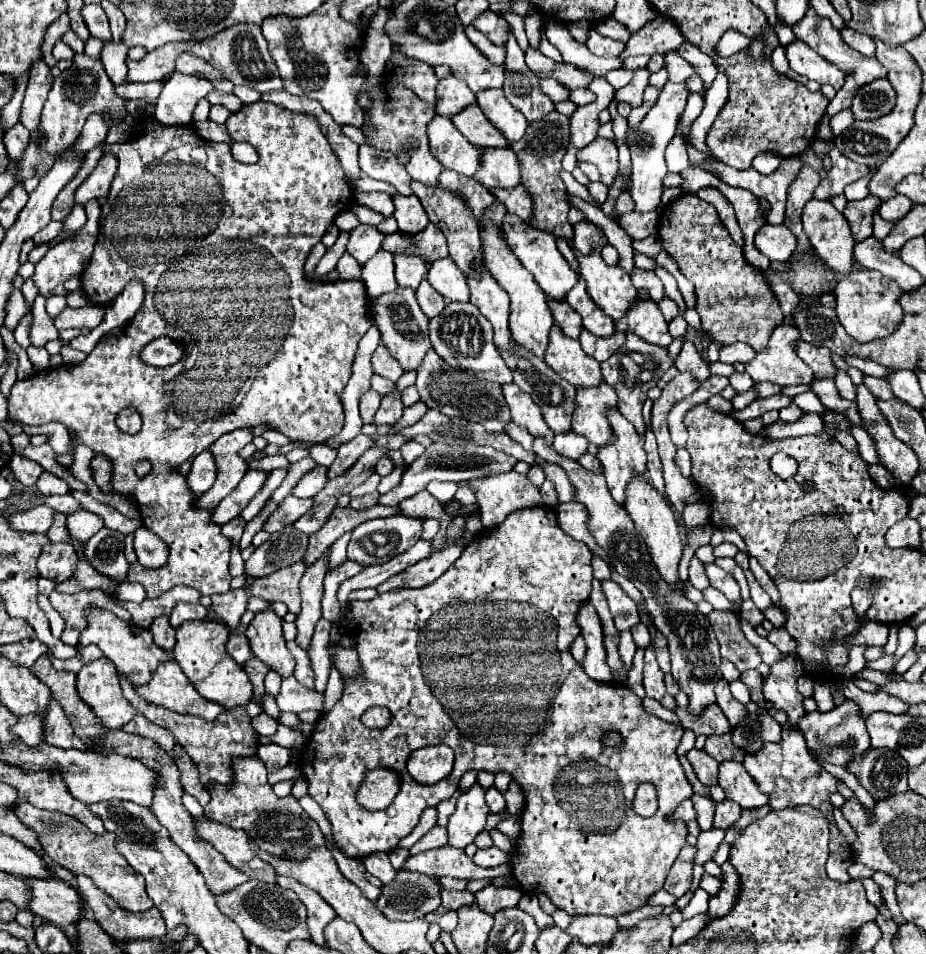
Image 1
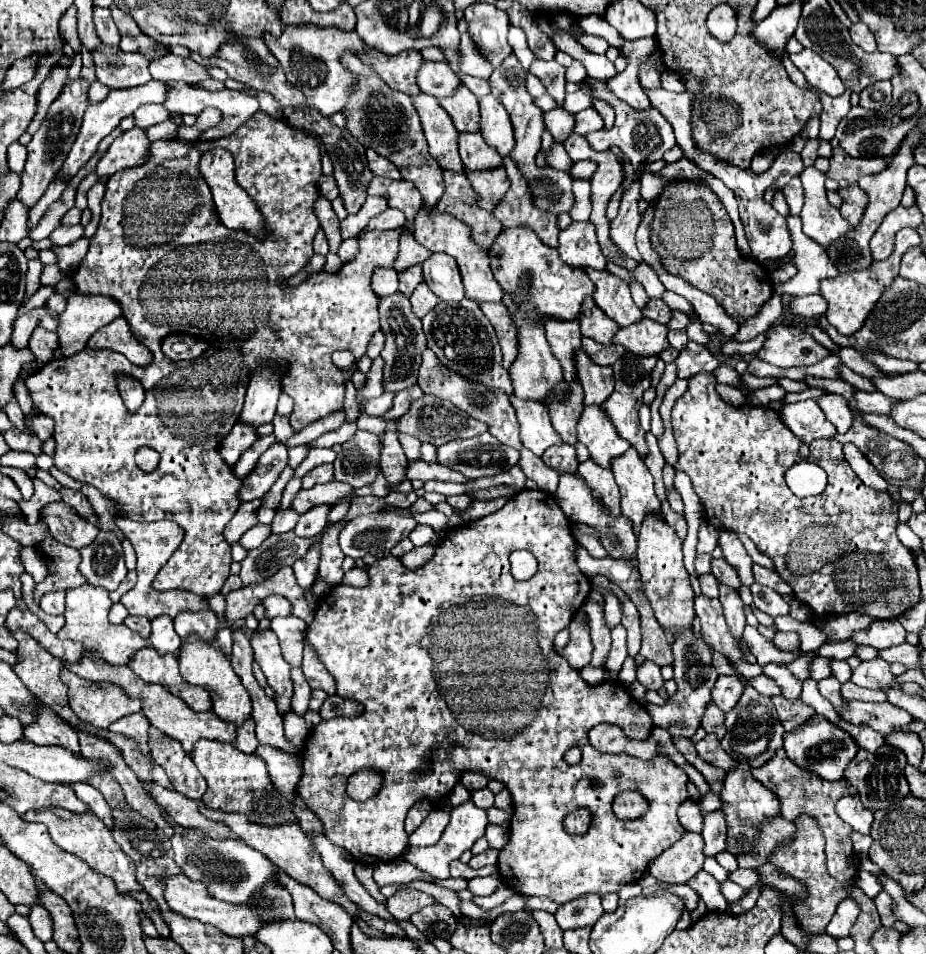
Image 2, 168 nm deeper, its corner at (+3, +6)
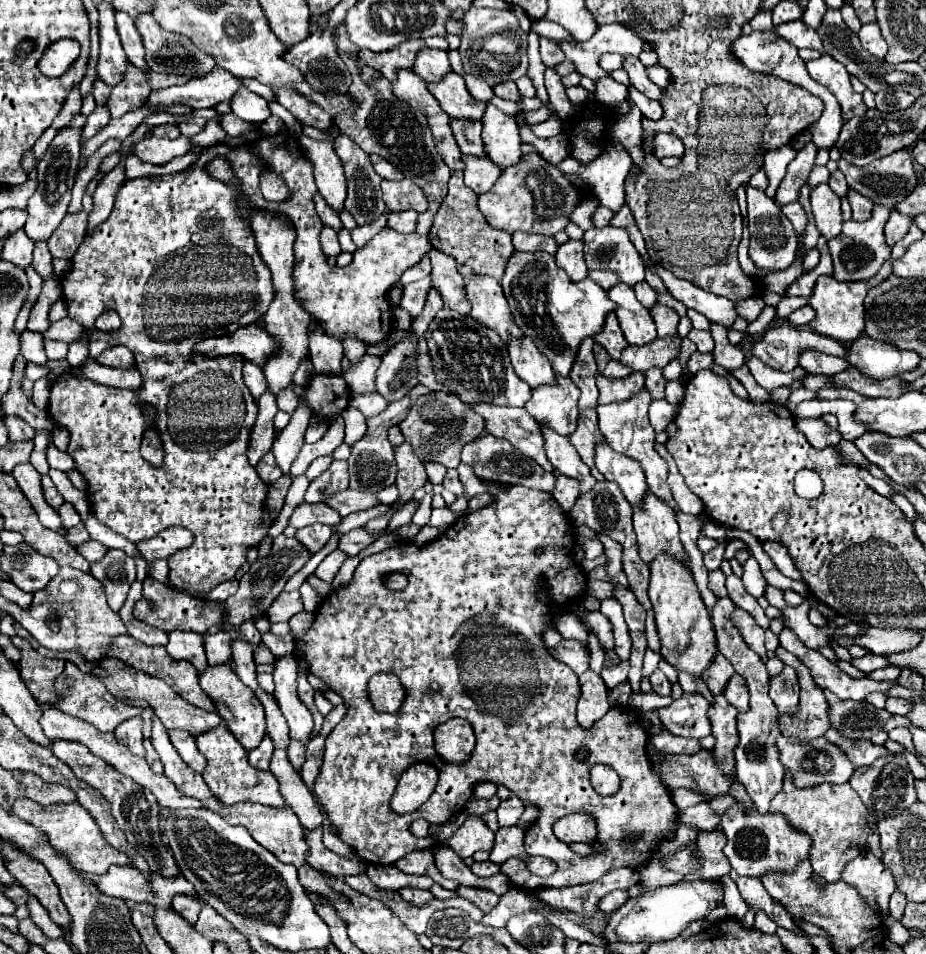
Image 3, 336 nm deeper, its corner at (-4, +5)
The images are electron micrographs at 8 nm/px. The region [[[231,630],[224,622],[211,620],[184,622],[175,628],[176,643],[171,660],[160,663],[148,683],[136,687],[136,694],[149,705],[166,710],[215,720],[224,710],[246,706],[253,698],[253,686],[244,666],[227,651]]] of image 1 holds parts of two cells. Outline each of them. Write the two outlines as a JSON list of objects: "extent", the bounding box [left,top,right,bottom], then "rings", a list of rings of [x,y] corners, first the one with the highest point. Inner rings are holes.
[{"extent":[171,620,253,710],"rings":[[[211,620],[184,622],[175,628],[176,643],[171,658],[180,665],[192,686],[204,699],[224,706],[225,710],[246,706],[253,698],[253,686],[244,666],[239,665],[227,651],[231,630],[224,622]]]},{"extent":[136,658,225,720],"rings":[[[174,658],[160,663],[156,671],[153,671],[153,675],[148,680],[148,683],[136,687],[136,694],[149,705],[165,707],[166,710],[180,713],[181,715],[193,715],[206,720],[215,720],[218,718],[218,715],[222,714],[225,710],[224,706],[209,701],[209,699],[204,699],[204,697],[194,689],[180,665],[174,661]]]}]

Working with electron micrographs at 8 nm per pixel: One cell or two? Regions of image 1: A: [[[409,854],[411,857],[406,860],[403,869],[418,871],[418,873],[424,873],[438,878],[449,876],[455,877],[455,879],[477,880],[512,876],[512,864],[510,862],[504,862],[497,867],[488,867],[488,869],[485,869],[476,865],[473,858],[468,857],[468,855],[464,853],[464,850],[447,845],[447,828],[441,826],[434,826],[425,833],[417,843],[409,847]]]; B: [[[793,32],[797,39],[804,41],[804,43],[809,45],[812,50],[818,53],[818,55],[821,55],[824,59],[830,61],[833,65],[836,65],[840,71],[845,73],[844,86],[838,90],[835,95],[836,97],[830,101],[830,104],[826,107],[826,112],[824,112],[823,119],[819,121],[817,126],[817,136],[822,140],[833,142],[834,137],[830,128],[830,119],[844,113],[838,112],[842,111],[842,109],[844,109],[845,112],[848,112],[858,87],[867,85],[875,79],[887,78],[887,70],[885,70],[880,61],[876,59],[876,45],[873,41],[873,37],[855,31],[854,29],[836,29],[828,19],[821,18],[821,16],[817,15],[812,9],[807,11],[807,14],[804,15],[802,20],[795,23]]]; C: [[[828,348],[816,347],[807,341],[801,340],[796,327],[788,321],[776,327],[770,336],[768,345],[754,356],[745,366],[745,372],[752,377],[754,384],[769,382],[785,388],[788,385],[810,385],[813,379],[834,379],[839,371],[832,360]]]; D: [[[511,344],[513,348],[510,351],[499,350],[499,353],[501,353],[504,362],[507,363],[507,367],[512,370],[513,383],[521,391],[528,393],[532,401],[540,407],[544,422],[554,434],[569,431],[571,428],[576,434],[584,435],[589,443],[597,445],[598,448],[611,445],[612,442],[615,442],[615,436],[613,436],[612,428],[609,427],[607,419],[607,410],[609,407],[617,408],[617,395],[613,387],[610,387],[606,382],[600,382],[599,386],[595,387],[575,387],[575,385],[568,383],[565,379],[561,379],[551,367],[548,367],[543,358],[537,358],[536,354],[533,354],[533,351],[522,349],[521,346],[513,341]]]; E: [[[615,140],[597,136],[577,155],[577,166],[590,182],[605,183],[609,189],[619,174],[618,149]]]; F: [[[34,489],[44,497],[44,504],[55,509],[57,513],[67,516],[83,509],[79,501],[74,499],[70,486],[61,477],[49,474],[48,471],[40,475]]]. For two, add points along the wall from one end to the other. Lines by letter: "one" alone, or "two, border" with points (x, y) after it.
A: two, border (446, 845), (443, 844), (411, 856)
B: two, border (841, 30), (841, 38), (852, 48), (864, 55), (874, 56)
C: two, border (800, 340), (794, 346), (795, 352), (813, 372), (814, 378)
D: two, border (577, 387), (574, 394), (574, 410), (570, 420), (571, 427)
E: two, border (577, 162), (591, 162), (599, 171), (600, 181)
F: two, border (71, 492), (46, 495), (44, 497)

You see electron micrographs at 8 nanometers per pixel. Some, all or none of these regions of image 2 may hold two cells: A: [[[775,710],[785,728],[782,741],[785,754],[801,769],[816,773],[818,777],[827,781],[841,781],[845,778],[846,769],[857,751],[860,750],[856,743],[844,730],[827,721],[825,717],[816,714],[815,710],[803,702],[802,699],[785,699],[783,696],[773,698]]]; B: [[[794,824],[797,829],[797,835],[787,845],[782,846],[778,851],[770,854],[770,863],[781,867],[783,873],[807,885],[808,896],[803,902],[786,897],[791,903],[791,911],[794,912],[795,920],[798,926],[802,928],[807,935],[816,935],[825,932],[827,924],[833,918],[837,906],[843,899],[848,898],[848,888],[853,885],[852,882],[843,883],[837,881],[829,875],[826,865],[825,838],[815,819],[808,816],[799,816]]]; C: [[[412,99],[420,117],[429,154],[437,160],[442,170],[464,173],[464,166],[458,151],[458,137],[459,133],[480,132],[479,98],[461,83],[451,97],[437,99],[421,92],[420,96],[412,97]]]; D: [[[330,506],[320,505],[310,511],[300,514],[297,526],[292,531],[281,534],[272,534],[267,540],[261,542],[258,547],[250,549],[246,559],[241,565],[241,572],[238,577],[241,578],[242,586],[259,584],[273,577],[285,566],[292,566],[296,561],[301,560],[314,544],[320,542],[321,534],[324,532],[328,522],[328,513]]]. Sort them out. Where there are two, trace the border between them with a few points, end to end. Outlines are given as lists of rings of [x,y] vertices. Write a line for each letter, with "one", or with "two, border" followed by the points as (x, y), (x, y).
A: two, border (815, 713), (800, 725), (785, 732)
B: one
C: two, border (438, 99), (438, 104), (452, 120), (458, 133)
D: two, border (292, 532), (304, 537), (320, 535)

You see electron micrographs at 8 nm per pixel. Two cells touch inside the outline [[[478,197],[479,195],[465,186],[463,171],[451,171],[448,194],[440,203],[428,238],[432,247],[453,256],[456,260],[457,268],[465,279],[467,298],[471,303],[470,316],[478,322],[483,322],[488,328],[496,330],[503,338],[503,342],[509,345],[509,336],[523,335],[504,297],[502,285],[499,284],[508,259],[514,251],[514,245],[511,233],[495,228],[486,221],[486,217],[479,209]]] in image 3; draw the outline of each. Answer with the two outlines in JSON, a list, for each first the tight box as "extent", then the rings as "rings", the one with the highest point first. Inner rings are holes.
[{"extent":[428,171,514,281],"rings":[[[451,171],[448,194],[440,203],[428,238],[436,250],[453,256],[465,281],[468,281],[474,273],[486,274],[494,277],[496,281],[501,281],[508,259],[514,251],[511,233],[495,228],[486,221],[486,217],[479,209],[478,197],[479,195],[465,186],[463,171]]]},{"extent":[465,273,523,345],"rings":[[[474,273],[465,281],[467,298],[471,303],[472,318],[496,330],[509,345],[509,336],[523,335],[516,325],[512,311],[502,291],[502,285],[492,276]]]}]

